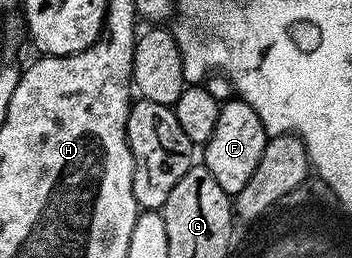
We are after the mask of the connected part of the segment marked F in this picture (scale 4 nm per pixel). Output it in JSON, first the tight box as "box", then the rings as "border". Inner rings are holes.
{"box":[201,100,269,196],"border":[[[242,100],[224,101],[219,108],[217,128],[213,128],[213,136],[205,143],[201,158],[207,171],[221,184],[228,196],[234,196],[249,184],[249,176],[253,176],[253,168],[257,168],[257,160],[261,160],[261,152],[265,152],[265,144],[269,137],[267,129],[261,124],[261,116],[253,112],[249,103]]]}

